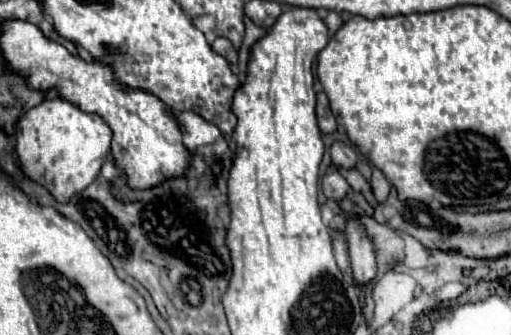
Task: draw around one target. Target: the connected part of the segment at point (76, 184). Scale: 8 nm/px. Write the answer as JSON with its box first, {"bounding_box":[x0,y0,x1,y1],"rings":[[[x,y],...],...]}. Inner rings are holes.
{"bounding_box":[17,97,113,203],"rings":[[[51,97],[25,111],[17,123],[17,145],[25,175],[47,187],[59,203],[93,183],[111,151],[113,131],[95,113],[85,113],[63,97]]]}

